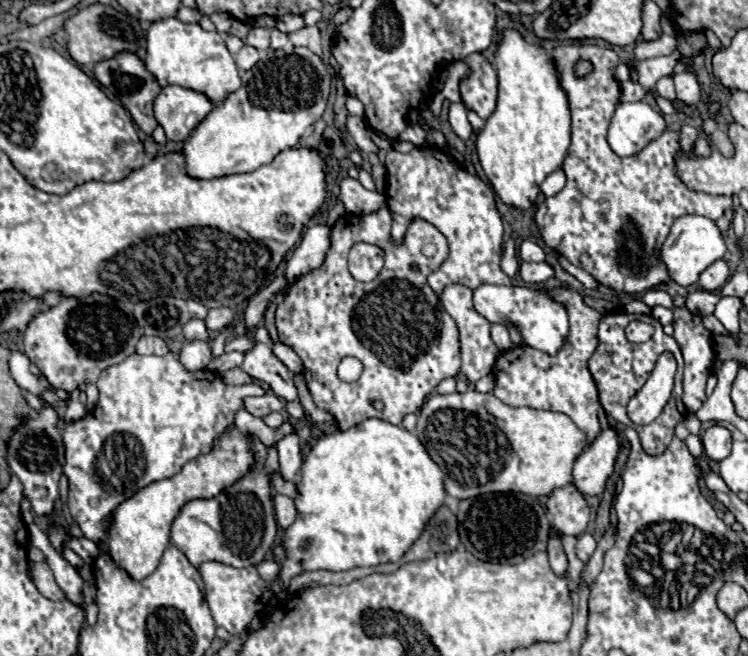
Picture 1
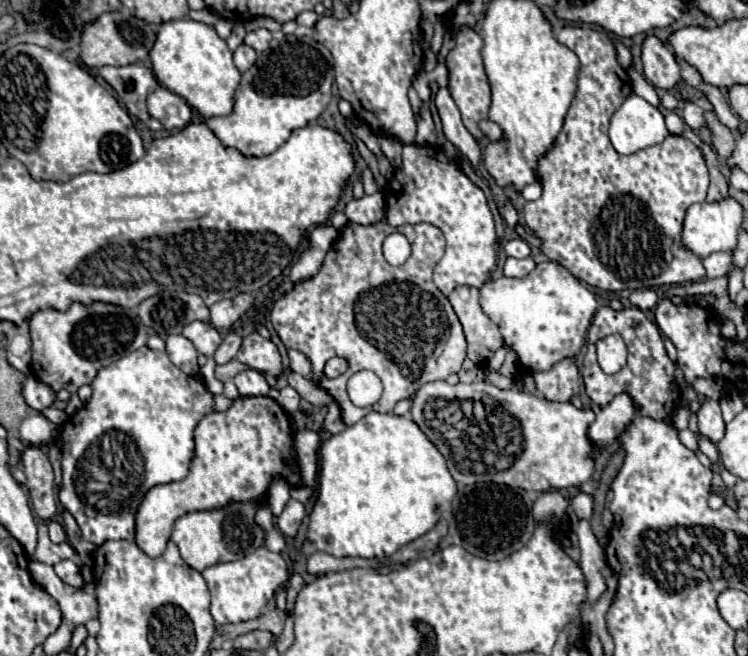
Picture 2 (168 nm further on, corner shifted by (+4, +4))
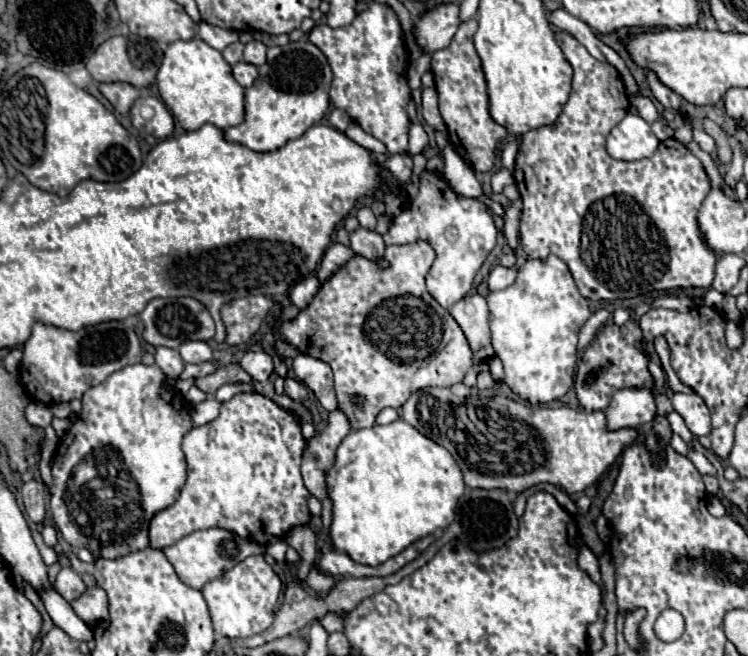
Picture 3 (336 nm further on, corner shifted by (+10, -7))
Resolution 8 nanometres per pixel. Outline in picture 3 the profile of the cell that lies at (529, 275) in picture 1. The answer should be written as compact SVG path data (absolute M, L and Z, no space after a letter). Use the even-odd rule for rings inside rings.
M494 266L490 270L490 278L488 278L488 288L490 290L502 290L508 288L514 280L516 280L516 268L504 268L504 266Z

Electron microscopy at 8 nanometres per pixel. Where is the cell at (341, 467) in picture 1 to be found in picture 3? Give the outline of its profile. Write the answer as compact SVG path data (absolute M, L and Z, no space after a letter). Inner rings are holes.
M396 420L386 426L374 424L372 428L354 430L338 446L334 464L326 474L326 492L332 502L328 540L334 550L350 556L358 564L380 566L388 558L400 554L412 542L434 534L436 530L444 530L454 520L454 510L464 490L466 486L462 472L450 452L422 436L404 420Z

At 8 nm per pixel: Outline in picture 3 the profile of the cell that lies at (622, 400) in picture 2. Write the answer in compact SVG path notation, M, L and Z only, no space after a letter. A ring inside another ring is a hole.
M622 388L612 396L612 402L604 410L604 414L608 430L622 430L622 428L640 430L642 426L650 424L656 416L654 390Z

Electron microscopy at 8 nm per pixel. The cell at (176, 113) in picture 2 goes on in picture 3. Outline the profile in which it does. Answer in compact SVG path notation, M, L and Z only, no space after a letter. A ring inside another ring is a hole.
M152 96L150 98L138 98L134 102L130 114L132 114L132 124L134 124L136 130L144 128L144 130L148 130L150 134L154 134L160 140L168 138L174 132L174 118L172 118L170 110L164 106L164 102L158 100L158 98L152 98ZM140 106L150 106L154 110L152 120L144 120L140 116Z

